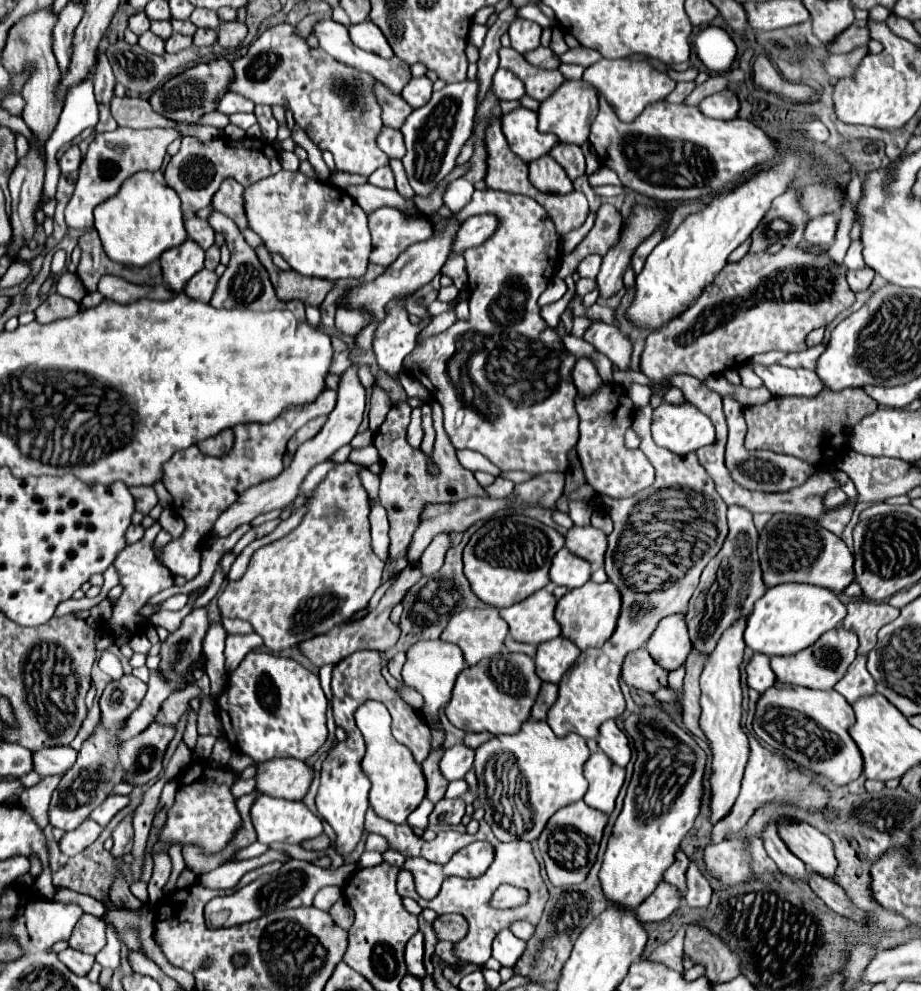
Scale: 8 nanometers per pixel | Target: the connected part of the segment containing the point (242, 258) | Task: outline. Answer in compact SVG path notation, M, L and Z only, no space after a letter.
M213 210L211 216L209 216L209 224L215 232L221 232L225 236L225 242L227 242L227 248L231 250L231 262L227 264L227 270L225 274L219 278L219 284L217 284L217 290L211 298L211 306L215 308L249 308L253 312L269 312L269 310L287 310L289 304L287 302L281 302L275 294L275 288L269 280L269 274L267 270L263 268L263 264L257 260L255 256L255 250L245 242L243 234L239 232L237 224L227 218L225 214Z

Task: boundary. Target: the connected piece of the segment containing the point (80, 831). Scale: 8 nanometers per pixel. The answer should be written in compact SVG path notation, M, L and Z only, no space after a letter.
M87 820L83 824L79 824L75 830L65 832L63 838L59 840L59 848L65 856L75 856L81 850L85 850L91 842L95 842L95 838L99 838L101 834L101 826L93 820Z

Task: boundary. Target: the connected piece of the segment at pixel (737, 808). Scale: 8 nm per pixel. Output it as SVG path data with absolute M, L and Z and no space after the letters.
M749 736L749 740L751 740L751 758L749 758L747 768L745 768L745 776L743 776L743 784L741 784L741 794L739 794L735 806L731 808L731 816L729 818L723 818L723 820L719 820L715 824L713 834L711 834L713 844L725 840L731 830L737 832L739 826L743 826L747 822L747 818L755 812L755 808L759 808L765 802L771 802L771 800L797 802L799 806L811 808L811 810L819 810L819 808L823 808L827 804L829 794L821 786L817 786L805 774L801 774L797 770L789 770L783 756L779 756L779 754L763 748L753 736Z

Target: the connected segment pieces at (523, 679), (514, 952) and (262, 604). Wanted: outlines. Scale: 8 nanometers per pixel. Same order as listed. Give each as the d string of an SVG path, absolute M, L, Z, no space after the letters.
M503 652L495 658L485 658L475 666L467 666L457 676L453 698L445 708L449 722L465 732L515 734L529 720L531 706L541 690L541 678L535 672L535 662L527 654Z
M511 930L499 932L499 936L493 942L493 958L507 968L515 968L515 964L525 954L525 950L527 950L527 942L519 940Z
M351 462L335 466L309 496L307 512L301 524L281 540L259 548L253 554L245 576L237 582L229 582L219 596L221 616L247 620L263 638L265 646L273 652L297 646L303 640L315 638L333 626L347 622L355 612L363 610L369 604L371 596L383 582L385 564L375 556L371 546L371 506L367 492L357 478L357 470L361 468L353 466Z

